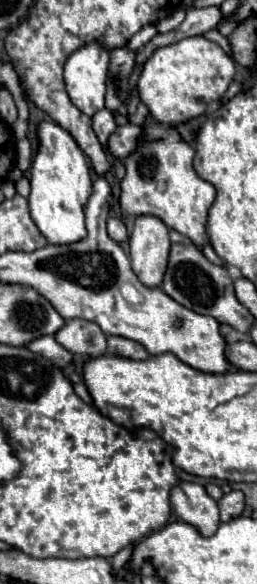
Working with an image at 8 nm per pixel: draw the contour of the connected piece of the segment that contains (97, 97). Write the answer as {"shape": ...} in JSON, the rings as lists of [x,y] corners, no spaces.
{"shape":[[[90,42],[78,48],[64,66],[66,90],[74,106],[84,114],[94,116],[104,108],[106,76],[110,64],[110,50],[100,42]]]}

